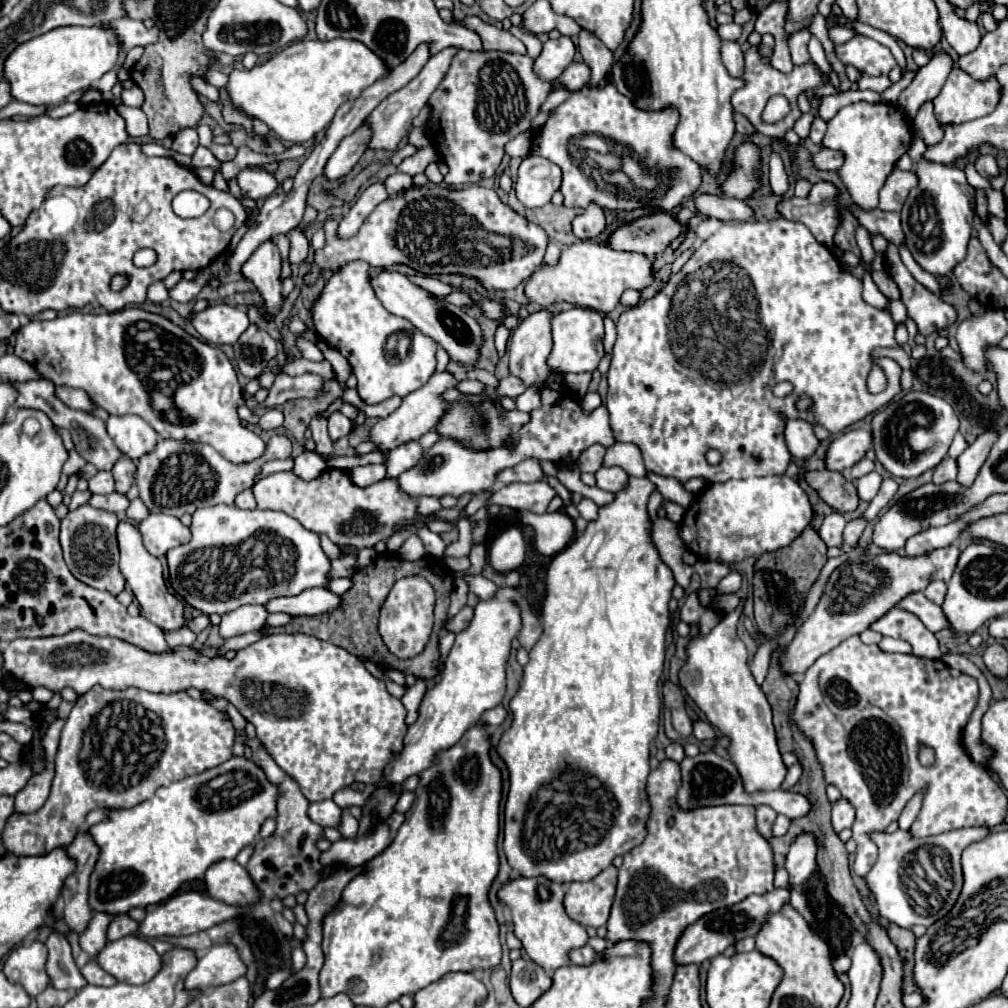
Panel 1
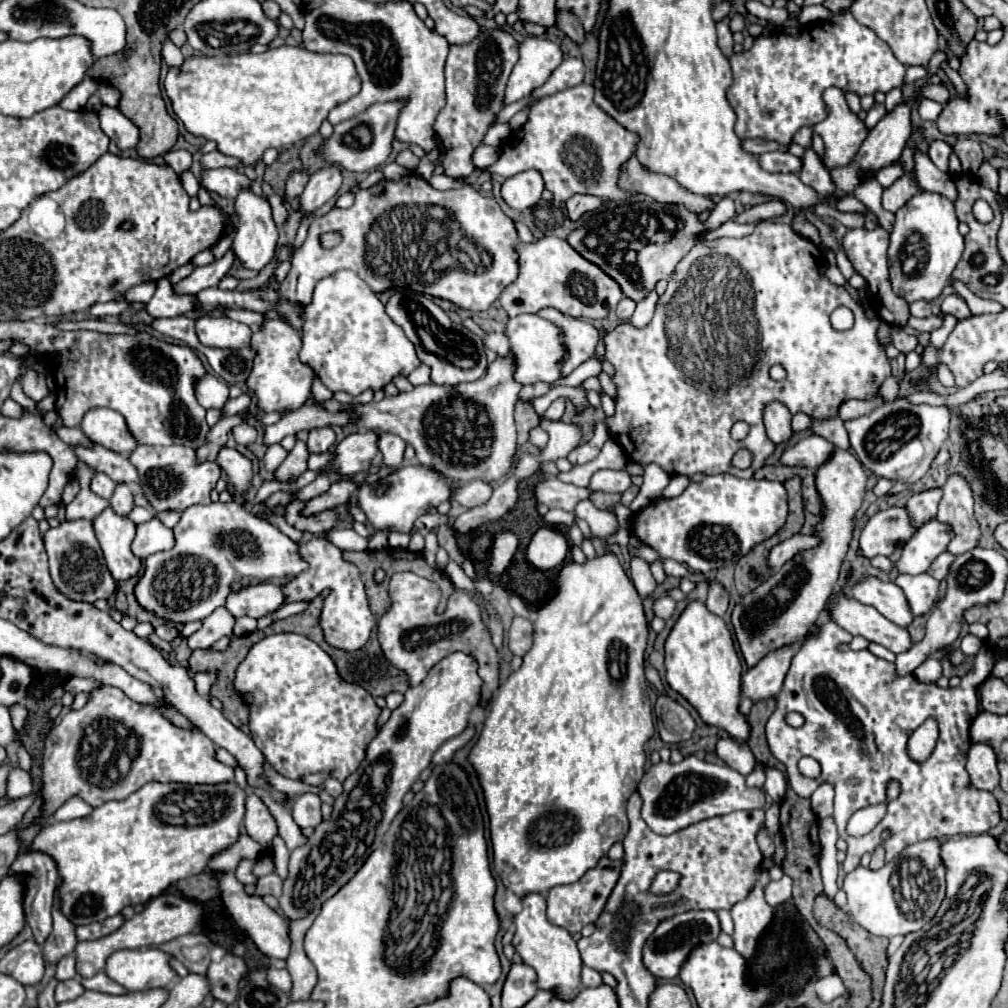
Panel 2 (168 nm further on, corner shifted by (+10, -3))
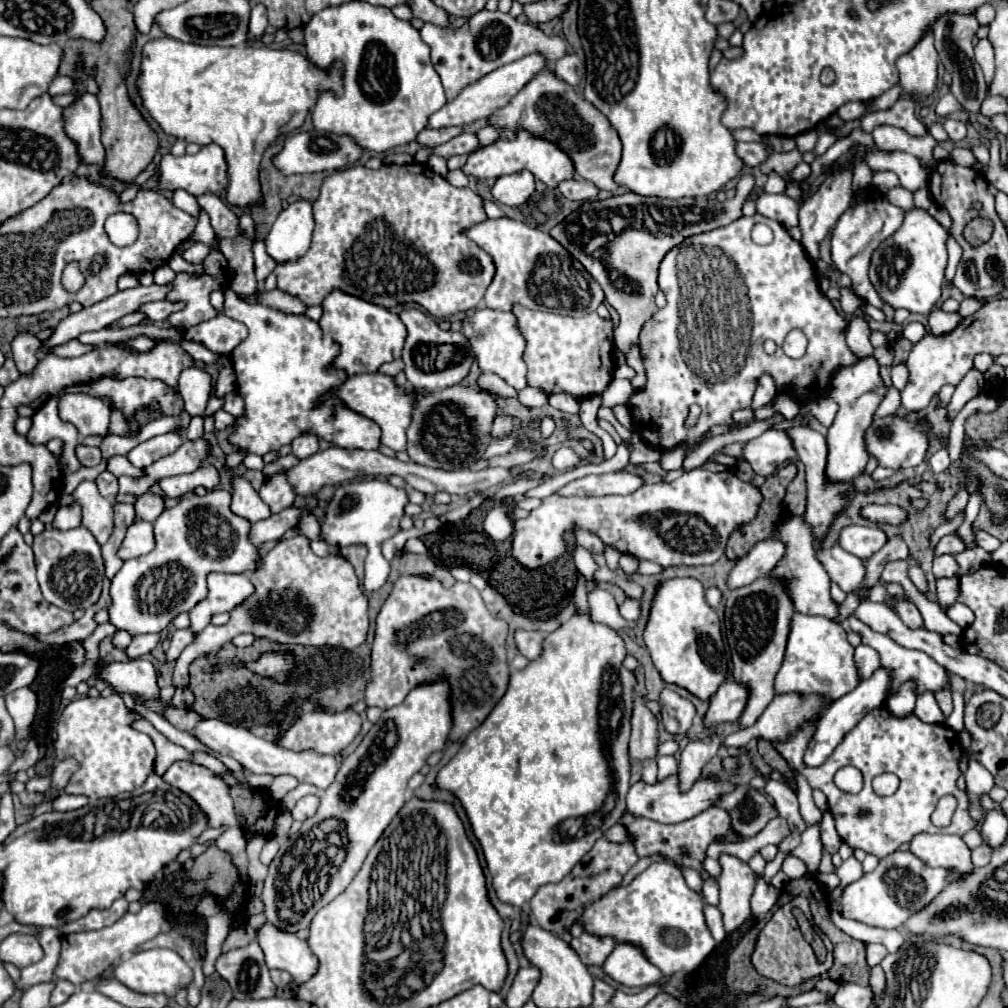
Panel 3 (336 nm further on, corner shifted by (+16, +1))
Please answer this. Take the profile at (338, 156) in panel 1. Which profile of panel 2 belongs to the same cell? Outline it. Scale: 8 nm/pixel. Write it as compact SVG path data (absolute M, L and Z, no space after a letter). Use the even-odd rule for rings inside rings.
M338 166L320 168L316 174L310 176L304 192L300 194L300 210L304 214L314 212L340 190L340 184L342 184L342 172L338 170Z

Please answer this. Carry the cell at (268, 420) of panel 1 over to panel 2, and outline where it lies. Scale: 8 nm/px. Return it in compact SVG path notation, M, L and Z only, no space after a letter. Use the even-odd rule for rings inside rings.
M244 422L244 424L236 426L232 430L232 434L234 434L234 438L236 438L238 444L252 444L256 440L256 436L258 436L258 430L254 426L250 426L250 424Z

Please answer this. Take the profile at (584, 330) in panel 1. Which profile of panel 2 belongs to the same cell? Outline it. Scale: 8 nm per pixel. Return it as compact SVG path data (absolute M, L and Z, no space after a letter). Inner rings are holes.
M520 314L510 318L506 324L506 334L510 338L510 352L516 360L516 374L514 378L520 384L534 384L534 382L556 382L562 378L562 366L566 362L566 346L564 346L564 332L554 322L544 320L536 314Z

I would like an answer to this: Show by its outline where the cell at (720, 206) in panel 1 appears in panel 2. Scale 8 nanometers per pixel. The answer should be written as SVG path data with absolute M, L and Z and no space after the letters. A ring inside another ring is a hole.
M634 156L622 168L620 186L638 194L652 196L662 204L686 206L686 210L694 210L694 214L712 212L718 204L714 198L698 196L698 194L690 194L690 190L682 190L682 186L678 186L674 178L666 178L666 174L654 174L652 170L646 170L646 166L642 166Z

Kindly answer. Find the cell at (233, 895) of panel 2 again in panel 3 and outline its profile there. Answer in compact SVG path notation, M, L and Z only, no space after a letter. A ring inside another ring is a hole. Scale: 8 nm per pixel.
M264 924L256 938L266 956L268 968L286 970L298 986L316 974L316 956L296 934L282 932L272 924Z

